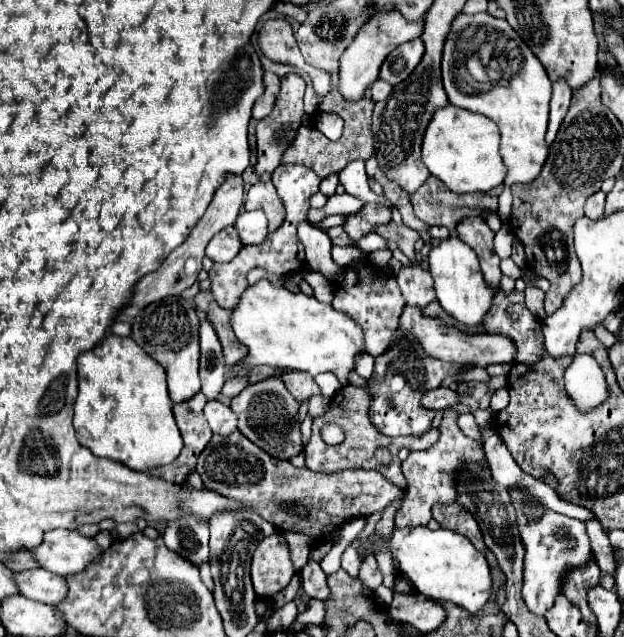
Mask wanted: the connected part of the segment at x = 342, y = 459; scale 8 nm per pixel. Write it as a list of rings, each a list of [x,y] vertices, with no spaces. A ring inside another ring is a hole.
[[[346,385],[342,387],[334,397],[332,397],[332,405],[328,409],[326,415],[322,417],[316,417],[314,419],[314,425],[312,425],[312,439],[308,441],[308,445],[304,447],[304,455],[306,455],[306,467],[312,469],[312,471],[322,471],[322,473],[338,473],[338,471],[346,471],[346,469],[376,469],[380,471],[388,481],[392,481],[394,485],[398,487],[406,487],[406,479],[402,475],[402,461],[398,459],[398,449],[400,447],[408,447],[410,451],[418,451],[418,449],[428,449],[430,445],[434,445],[438,441],[438,429],[430,429],[428,433],[424,433],[422,437],[386,437],[382,435],[372,423],[370,423],[370,417],[368,417],[368,411],[370,411],[370,401],[372,401],[372,393],[366,391],[366,389],[358,389],[354,385]],[[326,423],[338,423],[344,433],[346,433],[346,439],[344,443],[336,445],[336,447],[330,447],[322,441],[320,437],[320,429],[326,425]],[[386,447],[392,455],[392,461],[390,465],[380,465],[376,459],[374,459],[374,453],[378,449]]]

